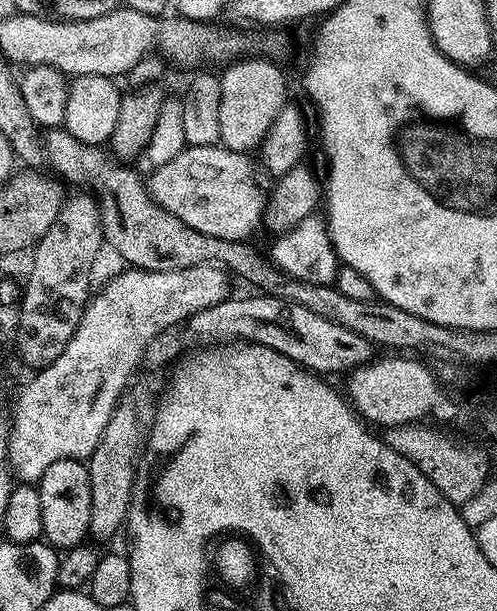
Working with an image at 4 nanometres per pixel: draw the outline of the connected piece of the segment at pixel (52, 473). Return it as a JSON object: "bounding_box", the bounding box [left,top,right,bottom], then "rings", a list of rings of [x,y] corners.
{"bounding_box":[37,460,93,550],"rings":[[[58,460],[45,470],[37,482],[41,494],[43,536],[46,543],[59,550],[76,548],[88,539],[91,530],[93,494],[89,486],[87,465],[82,460]]]}

